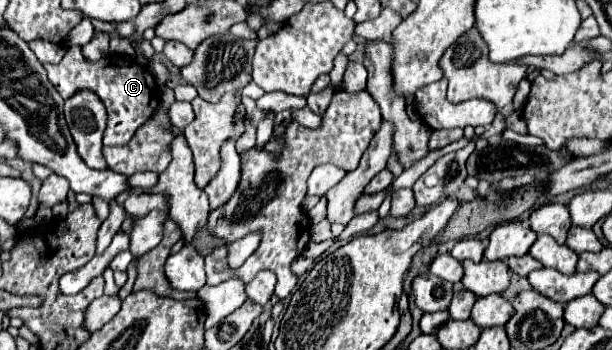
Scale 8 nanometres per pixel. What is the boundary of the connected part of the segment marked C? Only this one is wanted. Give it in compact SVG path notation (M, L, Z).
M70 46L60 64L44 64L44 68L48 80L60 92L62 98L70 98L78 90L92 90L104 102L108 112L108 126L104 132L106 146L122 146L130 142L134 132L154 114L160 104L160 90L148 68L138 66L136 62L130 62L118 54L108 54L98 62L88 62L82 56L80 46Z

